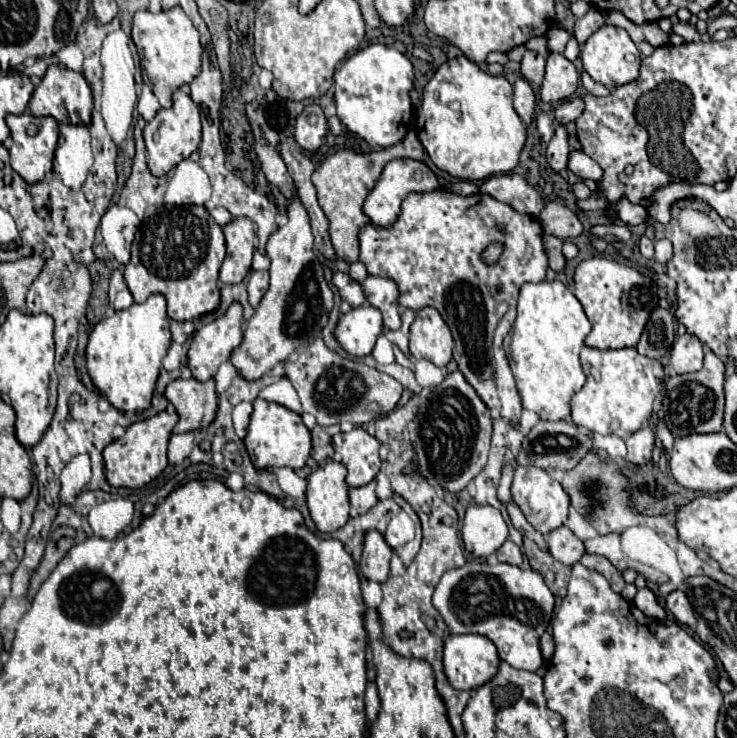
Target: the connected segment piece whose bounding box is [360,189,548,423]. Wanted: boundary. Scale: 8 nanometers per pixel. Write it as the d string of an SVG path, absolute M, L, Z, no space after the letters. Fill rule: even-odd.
M448 189L410 193L402 201L402 213L392 227L366 225L360 231L360 261L366 265L368 275L392 279L398 285L400 307L414 311L422 307L438 309L452 331L456 343L454 361L464 379L476 389L490 411L499 409L502 418L519 423L522 401L502 349L502 339L516 319L516 301L510 305L510 299L518 297L522 283L542 281L546 277L548 259L542 247L540 221L532 215L514 211L510 205L486 193L468 197ZM492 241L500 241L506 247L498 263L488 267L482 263L480 255Z

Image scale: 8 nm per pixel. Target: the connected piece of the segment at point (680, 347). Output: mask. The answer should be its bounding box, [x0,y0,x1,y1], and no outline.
[670,335,704,373]

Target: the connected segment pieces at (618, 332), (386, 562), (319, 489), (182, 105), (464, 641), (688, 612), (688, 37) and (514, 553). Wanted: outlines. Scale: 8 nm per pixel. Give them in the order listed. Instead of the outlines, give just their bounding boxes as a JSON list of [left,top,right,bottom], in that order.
[[574,257,658,349],[360,531,392,583],[306,461,350,533],[144,91,200,177],[444,633,498,689],[666,591,696,627],[671,22,711,42],[496,541,522,565]]

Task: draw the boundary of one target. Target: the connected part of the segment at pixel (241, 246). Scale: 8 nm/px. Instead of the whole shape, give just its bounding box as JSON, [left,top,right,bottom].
[220,219,254,283]

